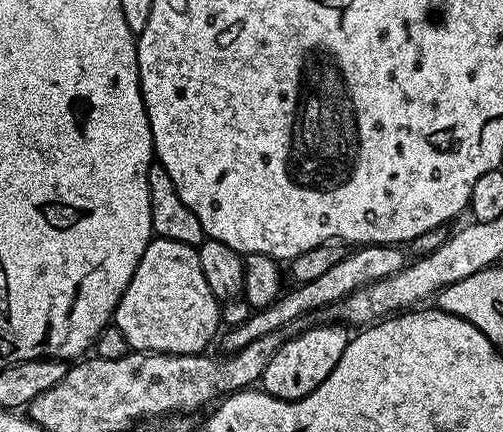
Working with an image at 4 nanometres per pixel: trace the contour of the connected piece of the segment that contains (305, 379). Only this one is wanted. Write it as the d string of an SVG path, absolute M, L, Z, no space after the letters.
M320 323L314 327L307 327L299 335L289 338L275 351L271 363L267 363L267 371L263 371L259 382L260 388L273 397L284 401L298 401L335 371L335 363L343 359L343 351L349 346L350 330L341 323Z

